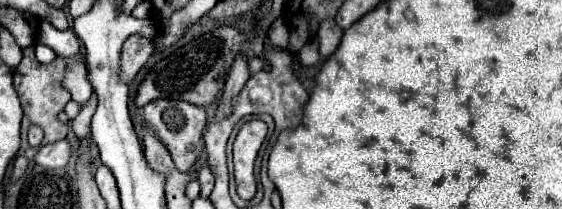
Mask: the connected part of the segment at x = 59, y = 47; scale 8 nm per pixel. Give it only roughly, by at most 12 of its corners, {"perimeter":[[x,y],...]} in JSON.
{"perimeter":[[40,24],[36,42],[50,46],[58,56],[72,58],[80,50],[72,30],[60,32]]}

